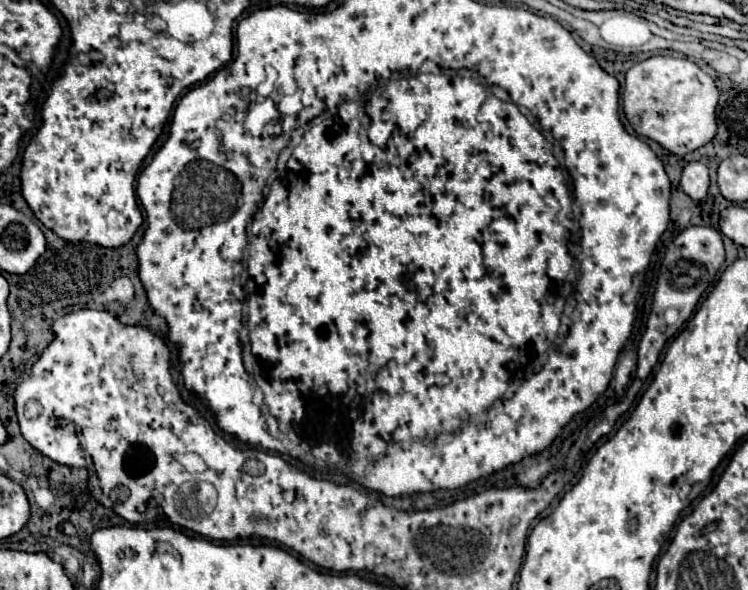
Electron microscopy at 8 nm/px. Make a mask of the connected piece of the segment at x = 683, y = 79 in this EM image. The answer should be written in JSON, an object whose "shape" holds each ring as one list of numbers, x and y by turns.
{"shape":[[651,56,625,74,623,112,633,130,659,142,669,152,683,156,713,140,717,132,715,108,719,90,709,74,695,62,677,56]]}

